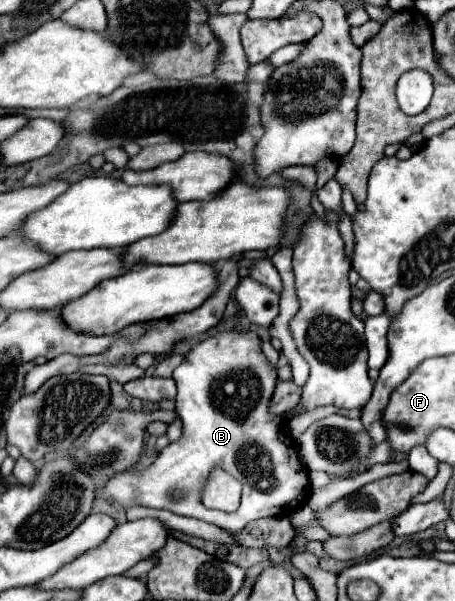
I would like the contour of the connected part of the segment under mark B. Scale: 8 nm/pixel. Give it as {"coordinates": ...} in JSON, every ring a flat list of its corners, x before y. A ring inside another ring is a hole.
{"coordinates":[[231,328,201,340,183,356,183,364,179,364,177,370,173,372,173,380,177,384,177,414,183,420,183,436,177,442,165,446,147,468,121,472,107,480,105,484,97,486,97,498,119,504,125,510,133,506,171,510,181,516,205,520,223,530,239,530,251,520,273,516,273,508,297,506,305,500,305,492,309,488,307,468,301,464,293,440,287,434,279,434,281,416,269,414,269,398,277,384,277,370,267,364,261,352,261,338,255,332],[213,466,221,466,223,470,231,472,245,486,241,506,233,514,207,510,201,504,201,488],[173,492,179,492,181,498,173,498]]}

